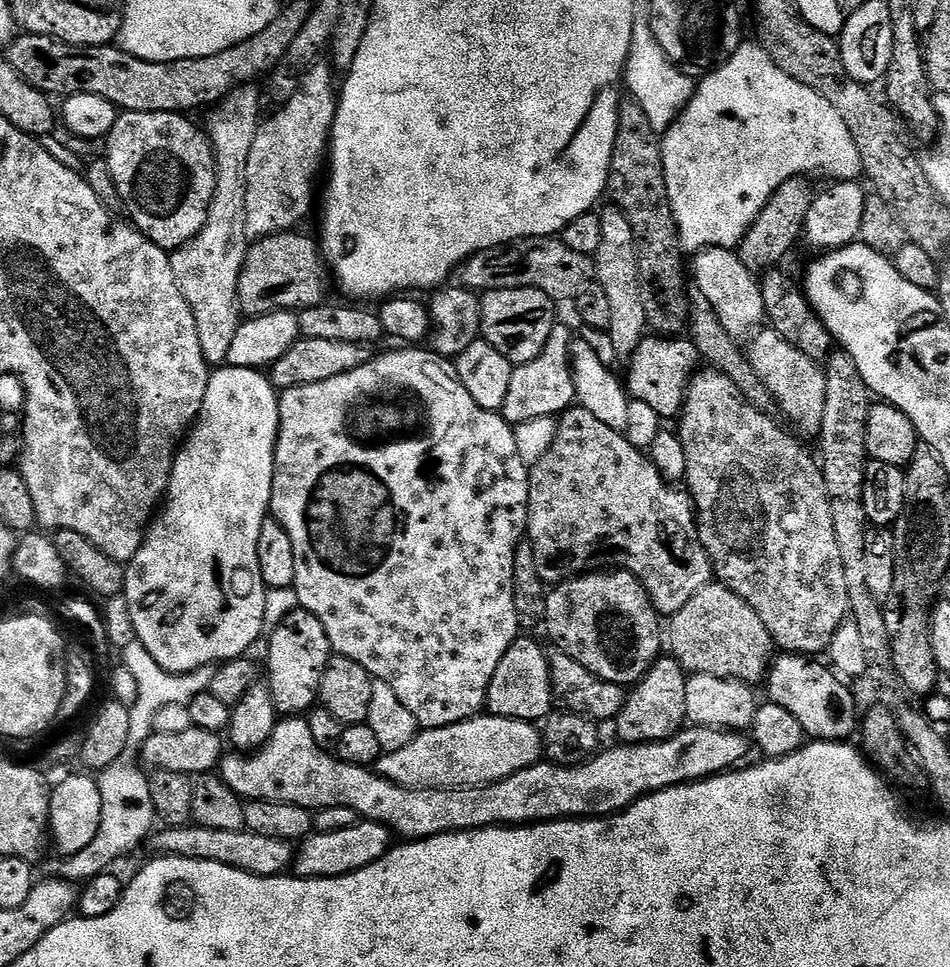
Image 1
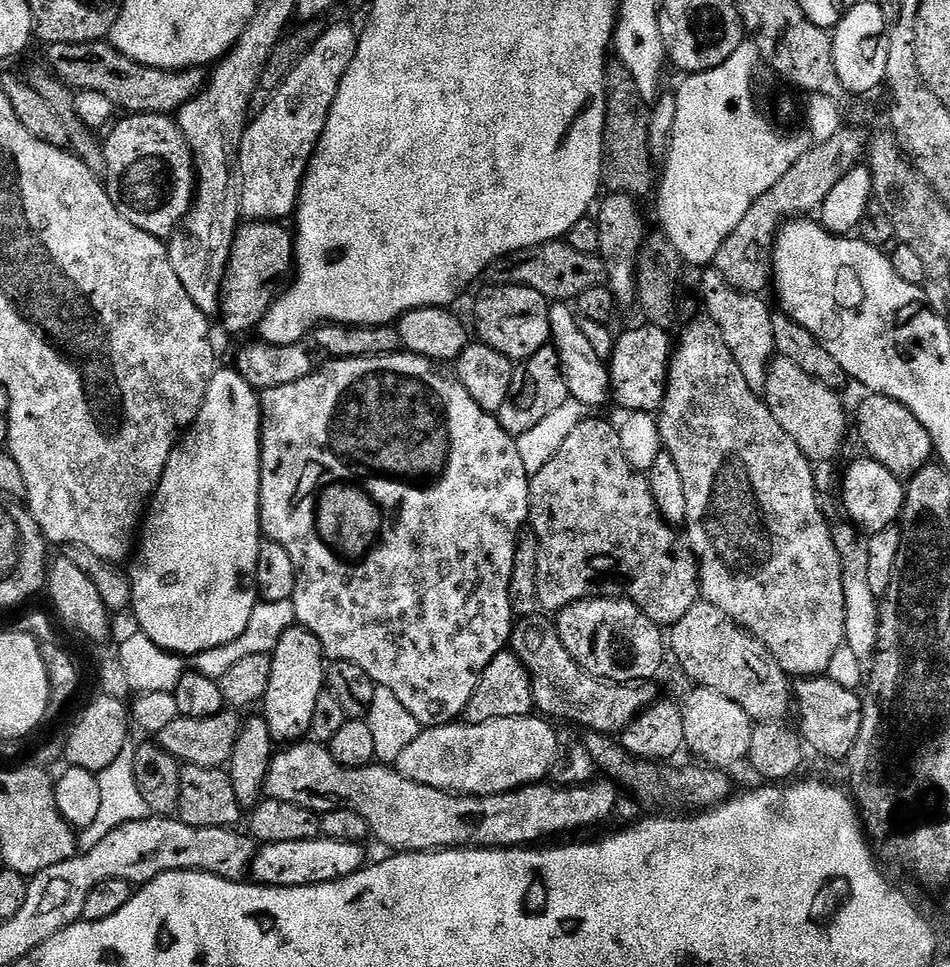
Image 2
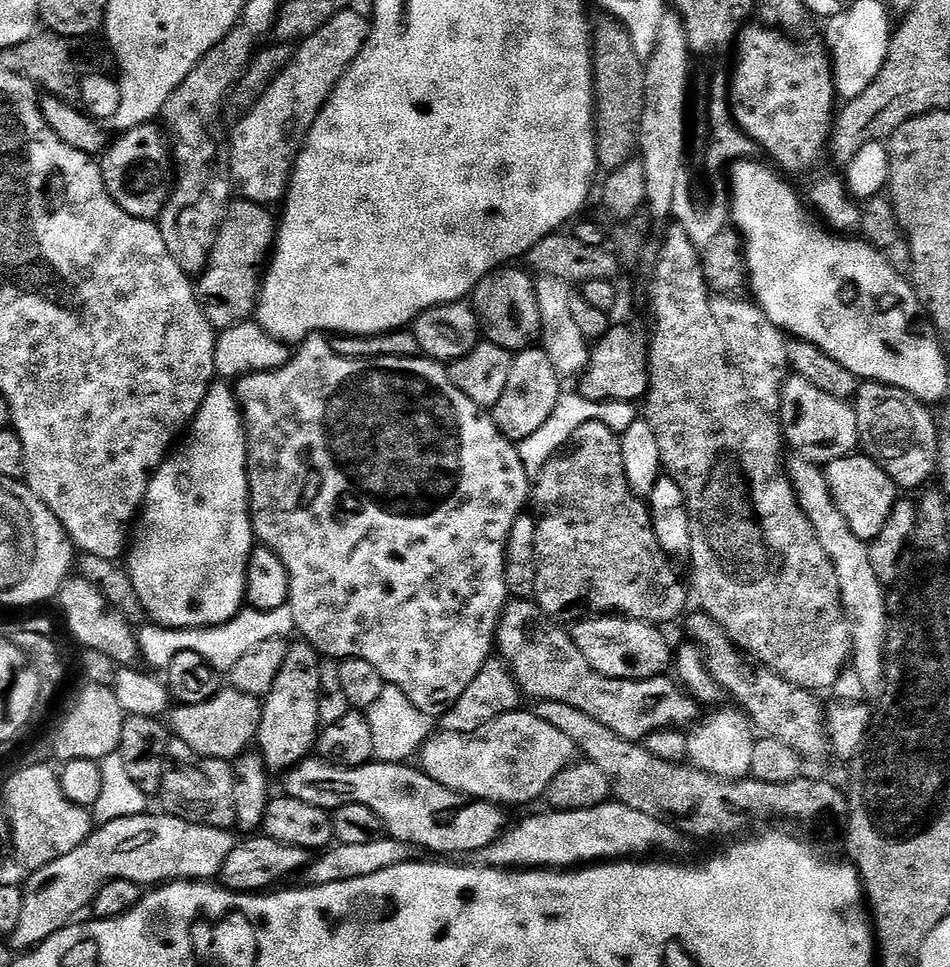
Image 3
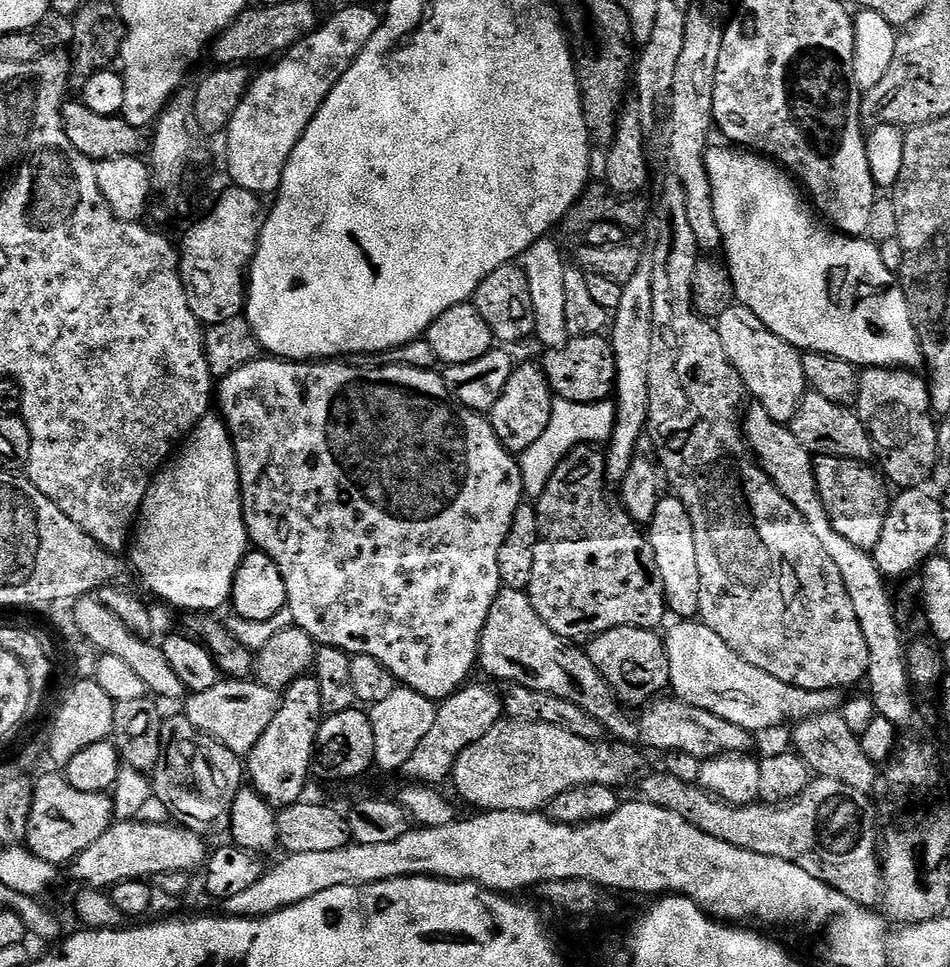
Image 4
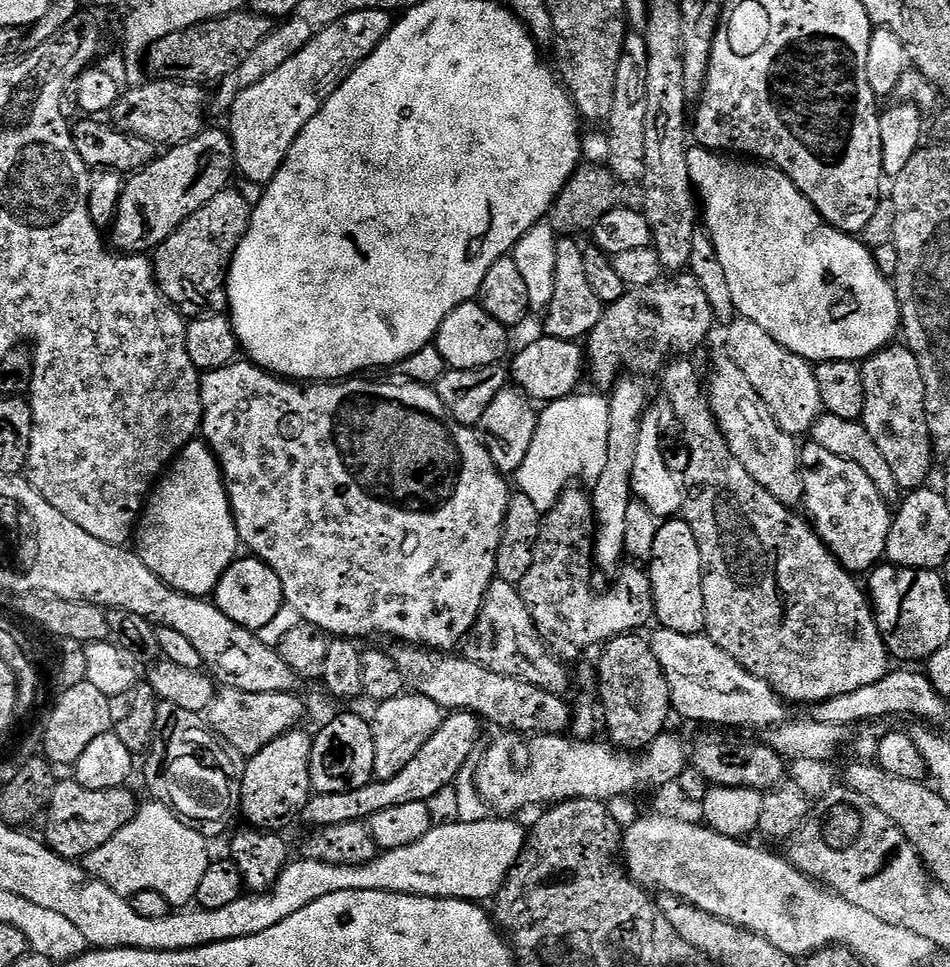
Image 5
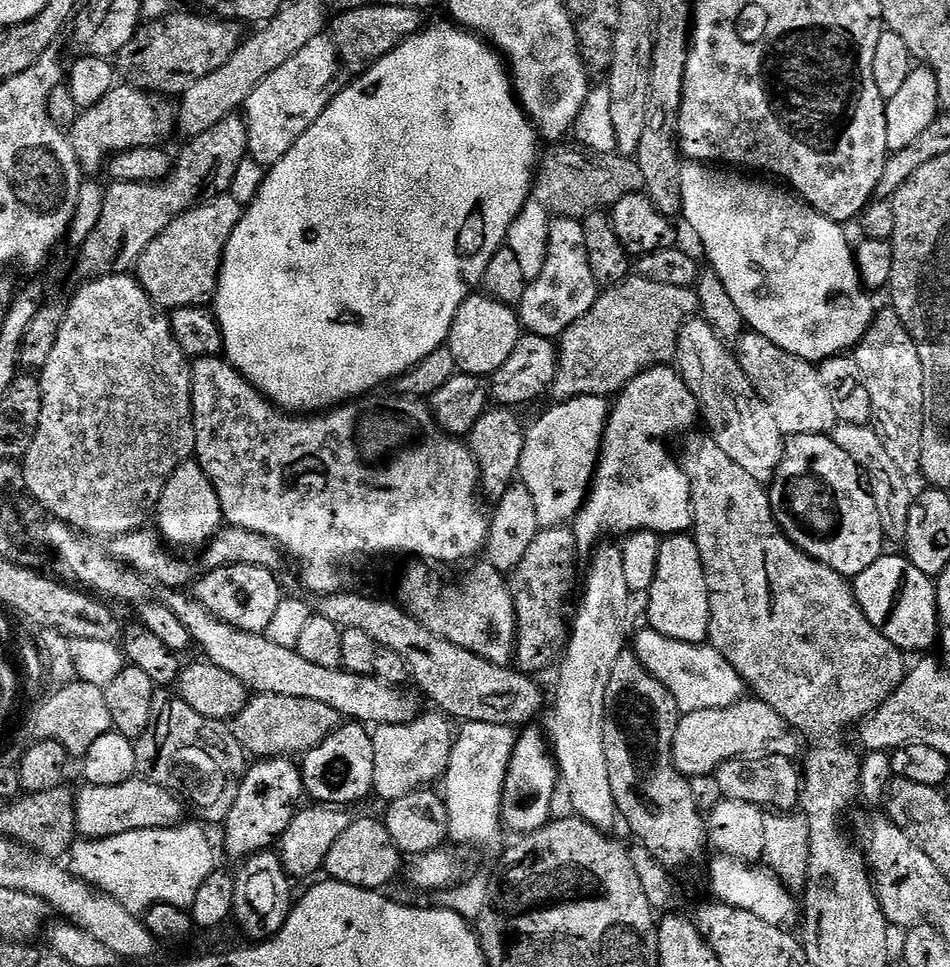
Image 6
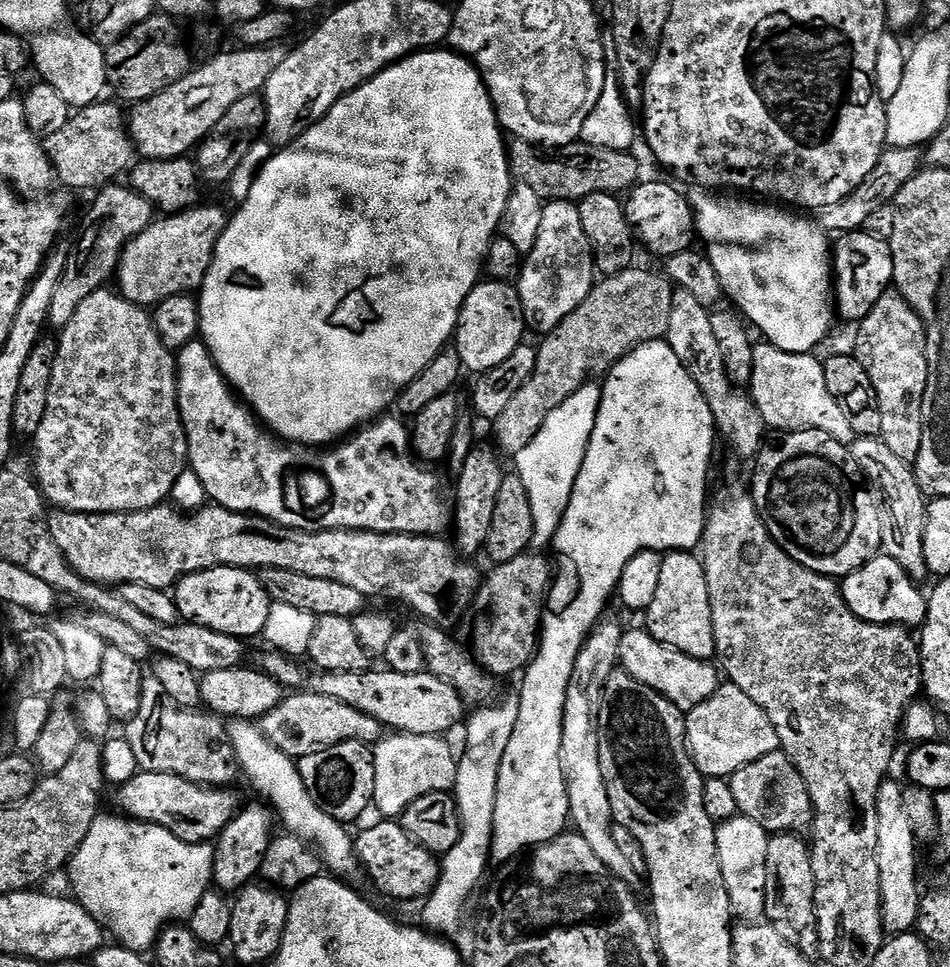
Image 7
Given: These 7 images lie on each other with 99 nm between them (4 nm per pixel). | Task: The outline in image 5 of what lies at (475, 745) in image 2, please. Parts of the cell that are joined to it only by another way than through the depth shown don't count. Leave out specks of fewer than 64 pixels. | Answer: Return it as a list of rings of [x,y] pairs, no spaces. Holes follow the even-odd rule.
[[[665,730],[642,755],[625,752],[611,743],[595,744],[592,738],[573,738],[568,734],[559,736],[542,736],[539,734],[524,735],[519,732],[504,732],[493,742],[484,761],[478,764],[476,771],[476,789],[489,809],[496,814],[520,814],[523,808],[531,804],[551,806],[562,800],[602,800],[613,802],[619,796],[628,796],[631,792],[640,792],[653,784],[660,788],[663,784],[675,785],[680,779],[682,770],[689,767],[690,748],[684,745],[672,730]]]

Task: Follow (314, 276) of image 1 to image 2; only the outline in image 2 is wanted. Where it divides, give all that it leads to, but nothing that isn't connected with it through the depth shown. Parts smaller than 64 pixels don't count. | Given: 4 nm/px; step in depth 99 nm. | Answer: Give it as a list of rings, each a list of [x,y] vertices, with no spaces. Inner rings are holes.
[[[248,220],[237,227],[222,293],[222,321],[226,331],[259,329],[264,315],[272,309],[272,303],[293,275],[296,242],[293,233],[284,227],[275,220]]]

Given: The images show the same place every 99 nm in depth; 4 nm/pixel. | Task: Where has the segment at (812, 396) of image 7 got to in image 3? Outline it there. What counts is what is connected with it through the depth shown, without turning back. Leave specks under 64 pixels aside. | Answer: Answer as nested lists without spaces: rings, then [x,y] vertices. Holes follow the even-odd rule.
[[[716,298],[713,299],[712,309],[714,318],[718,318],[718,326],[726,338],[732,363],[746,378],[746,386],[752,397],[766,409],[779,409],[780,392],[784,389],[784,381],[790,375],[789,341],[785,333],[770,322],[759,304],[748,298]]]

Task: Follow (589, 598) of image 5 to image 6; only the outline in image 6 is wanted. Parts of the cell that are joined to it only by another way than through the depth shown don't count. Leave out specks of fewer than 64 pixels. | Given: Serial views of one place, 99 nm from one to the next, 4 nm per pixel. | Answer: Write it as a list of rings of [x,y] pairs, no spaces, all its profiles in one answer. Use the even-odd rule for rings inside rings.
[[[571,527],[541,528],[534,538],[530,550],[511,573],[510,587],[516,599],[516,637],[515,663],[519,671],[537,674],[543,668],[557,663],[568,647],[570,635],[570,608],[568,599],[572,596],[572,587],[576,584],[576,556],[578,545]]]

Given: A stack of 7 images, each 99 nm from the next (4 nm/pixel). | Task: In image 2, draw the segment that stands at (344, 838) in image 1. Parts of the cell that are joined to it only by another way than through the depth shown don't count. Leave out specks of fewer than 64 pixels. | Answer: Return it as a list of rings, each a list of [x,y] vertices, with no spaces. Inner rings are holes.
[[[323,834],[314,840],[263,844],[252,859],[250,876],[255,883],[266,888],[305,888],[311,884],[329,884],[345,880],[365,867],[364,850],[364,844],[338,842]]]

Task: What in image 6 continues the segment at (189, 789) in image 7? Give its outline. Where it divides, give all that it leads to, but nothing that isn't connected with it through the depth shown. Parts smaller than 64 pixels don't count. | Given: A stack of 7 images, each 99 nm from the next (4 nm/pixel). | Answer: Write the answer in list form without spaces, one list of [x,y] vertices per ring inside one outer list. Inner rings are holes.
[[[133,778],[122,782],[118,786],[94,786],[93,784],[88,784],[84,786],[81,792],[77,791],[75,797],[76,830],[85,840],[105,840],[106,838],[117,836],[130,830],[175,828],[185,819],[185,805],[178,799],[177,793],[171,792],[169,788],[163,788],[143,778]]]

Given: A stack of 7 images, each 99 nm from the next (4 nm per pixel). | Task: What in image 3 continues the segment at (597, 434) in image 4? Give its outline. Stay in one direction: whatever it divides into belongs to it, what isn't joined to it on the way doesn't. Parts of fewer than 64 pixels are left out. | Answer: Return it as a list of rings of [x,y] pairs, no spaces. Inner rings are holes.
[[[572,390],[569,396],[568,393],[561,395],[558,406],[554,406],[554,414],[550,414],[550,418],[546,418],[545,424],[535,434],[530,434],[530,438],[519,441],[522,466],[526,466],[529,477],[539,476],[540,471],[548,464],[549,460],[567,445],[574,433],[582,430],[582,426],[586,426],[586,422],[602,422],[606,426],[610,426],[610,430],[614,430],[617,434],[630,430],[632,423],[638,419],[636,408],[635,403],[626,400],[594,402],[590,398],[581,396],[576,390]]]

